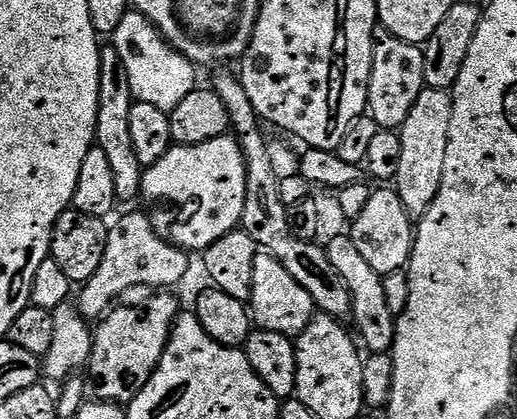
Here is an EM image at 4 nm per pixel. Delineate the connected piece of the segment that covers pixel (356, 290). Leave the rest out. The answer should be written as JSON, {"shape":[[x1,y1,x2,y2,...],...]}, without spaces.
{"shape":[[351,236,336,237,332,242,327,242,328,258,330,263,334,263,334,268,342,279,346,279,346,287,350,287,352,296,352,316,356,321,355,332,360,332,359,340,363,348,369,354,387,353,391,354,392,344,396,338,396,318,397,314,390,311,390,303,386,303,386,291,384,290,384,277,366,263,359,252,358,247,354,247]]}

